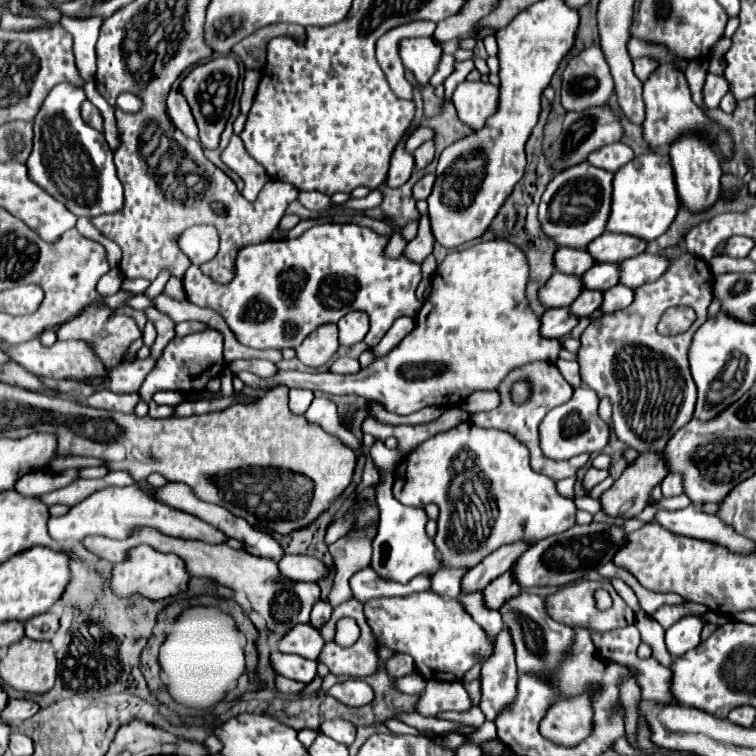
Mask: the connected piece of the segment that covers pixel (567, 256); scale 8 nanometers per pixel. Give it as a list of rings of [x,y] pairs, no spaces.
[[[560,247],[554,255],[554,265],[558,271],[568,275],[584,275],[592,265],[594,257],[586,249],[572,249],[572,247]]]

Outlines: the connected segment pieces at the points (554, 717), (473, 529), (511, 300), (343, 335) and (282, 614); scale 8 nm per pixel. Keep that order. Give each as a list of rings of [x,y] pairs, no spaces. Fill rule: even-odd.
[[[590,693],[556,701],[540,723],[544,737],[558,745],[576,745],[592,731]]]
[[[470,421],[418,445],[400,463],[398,477],[394,497],[402,505],[436,503],[440,507],[434,545],[444,567],[472,569],[502,545],[518,539],[536,543],[566,531],[576,523],[576,507],[592,515],[602,509],[600,499],[562,497],[552,479],[532,471],[524,443],[506,431],[484,429]]]
[[[492,239],[476,243],[464,251],[452,251],[438,265],[432,277],[432,295],[424,301],[418,313],[418,325],[408,337],[404,337],[388,355],[376,359],[370,367],[362,369],[356,375],[338,375],[338,373],[300,373],[300,371],[278,371],[274,379],[262,379],[248,371],[237,376],[244,381],[246,387],[252,389],[272,389],[276,385],[284,385],[288,389],[300,387],[310,391],[324,391],[330,395],[348,395],[356,393],[366,397],[368,401],[380,401],[384,409],[396,415],[410,415],[424,407],[454,407],[460,405],[472,391],[496,391],[500,381],[516,367],[522,367],[532,361],[550,361],[558,359],[560,341],[540,337],[540,315],[536,315],[526,299],[528,285],[528,259],[524,251],[512,245],[506,239]],[[452,395],[456,403],[450,403]]]
[[[362,311],[348,313],[336,325],[338,325],[338,341],[340,341],[340,345],[346,345],[346,347],[360,343],[370,329],[368,315],[362,313]]]
[[[140,529],[140,533],[134,533],[132,537],[118,541],[118,539],[108,539],[108,537],[86,537],[84,547],[98,555],[100,559],[106,559],[110,563],[120,563],[126,559],[128,551],[138,547],[138,545],[150,545],[152,549],[160,553],[174,553],[180,559],[184,559],[188,567],[188,575],[192,577],[210,577],[218,581],[220,585],[226,585],[234,591],[244,591],[252,611],[256,611],[260,617],[264,617],[268,629],[276,635],[288,633],[298,623],[308,623],[310,621],[310,609],[312,605],[320,599],[320,587],[316,583],[304,583],[304,581],[292,581],[288,577],[282,577],[278,571],[276,561],[268,557],[256,557],[246,551],[236,551],[228,545],[208,545],[202,541],[186,541],[186,539],[174,539],[166,537],[162,533],[156,533],[156,529]]]

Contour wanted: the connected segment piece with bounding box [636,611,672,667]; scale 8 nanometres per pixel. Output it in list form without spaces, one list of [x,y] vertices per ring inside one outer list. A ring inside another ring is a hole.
[[[640,611],[640,613],[636,613],[636,627],[640,629],[642,641],[652,647],[652,657],[656,661],[660,661],[660,665],[670,667],[672,657],[664,645],[664,629],[660,627],[660,623],[654,621],[652,617],[648,617],[648,613]]]

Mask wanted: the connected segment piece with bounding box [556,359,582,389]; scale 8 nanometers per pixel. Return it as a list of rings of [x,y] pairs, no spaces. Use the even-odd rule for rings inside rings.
[[[558,359],[558,361],[556,361],[556,367],[560,369],[560,373],[564,375],[564,379],[566,379],[574,389],[582,385],[582,383],[580,383],[580,373],[578,373],[578,361],[562,361],[562,359]]]

